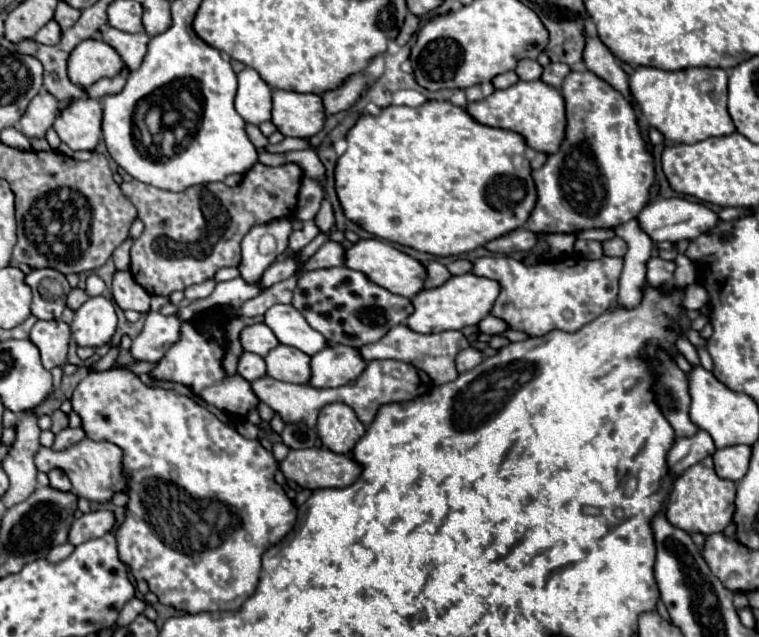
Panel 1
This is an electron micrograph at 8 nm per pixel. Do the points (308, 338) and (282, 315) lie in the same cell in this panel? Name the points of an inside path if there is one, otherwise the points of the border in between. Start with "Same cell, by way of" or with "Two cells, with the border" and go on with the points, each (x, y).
Same cell, by way of (291, 336)

